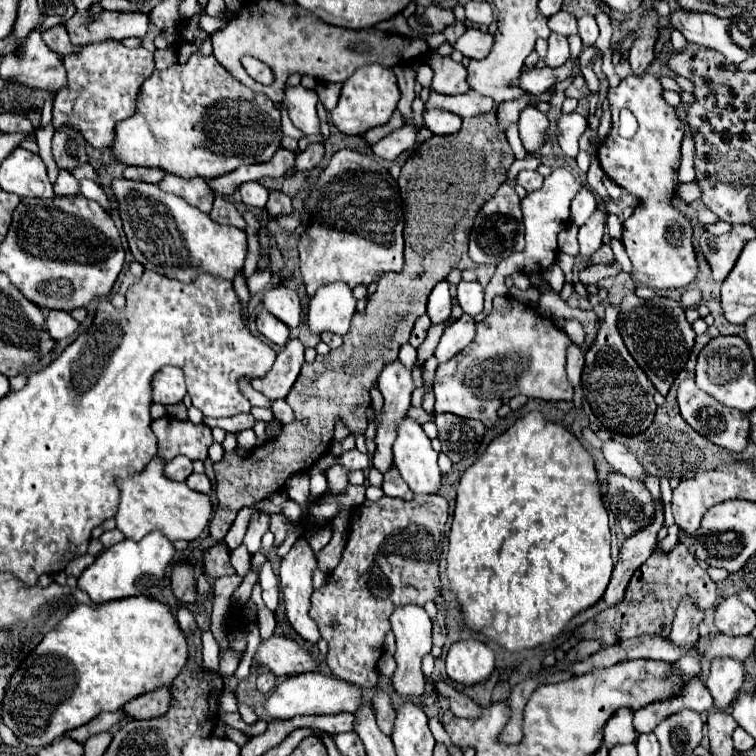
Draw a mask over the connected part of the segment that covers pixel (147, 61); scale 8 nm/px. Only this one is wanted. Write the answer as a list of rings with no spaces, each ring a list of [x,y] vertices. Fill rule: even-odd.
[[[97,41],[81,47],[77,53],[65,55],[67,85],[55,93],[53,125],[55,129],[69,123],[95,147],[109,147],[115,123],[135,113],[135,101],[143,81],[153,73],[153,53],[147,49],[127,49],[121,41]]]

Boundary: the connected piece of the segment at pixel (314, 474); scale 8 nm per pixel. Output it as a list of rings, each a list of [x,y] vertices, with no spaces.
[[[311,467],[311,495],[323,495],[327,491],[327,479],[325,475],[317,469],[317,467]]]

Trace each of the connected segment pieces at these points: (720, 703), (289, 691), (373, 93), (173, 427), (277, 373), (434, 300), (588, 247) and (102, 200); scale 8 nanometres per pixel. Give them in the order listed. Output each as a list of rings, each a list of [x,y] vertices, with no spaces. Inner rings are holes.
[[[715,657],[711,661],[711,673],[705,683],[715,699],[715,709],[725,711],[733,703],[745,683],[745,675],[745,663],[735,657]]]
[[[301,673],[301,675],[291,675],[283,679],[275,691],[267,695],[267,701],[263,703],[265,713],[271,719],[287,721],[293,719],[295,715],[333,715],[341,711],[355,711],[361,703],[361,693],[359,689],[351,687],[345,681],[339,681],[331,675],[321,675],[321,673]]]
[[[371,63],[371,65],[359,67],[343,83],[339,103],[331,111],[331,119],[333,119],[333,125],[345,135],[365,135],[369,129],[385,125],[391,119],[397,107],[397,101],[399,101],[399,89],[397,89],[393,71],[379,63]]]
[[[161,417],[161,419],[155,419],[151,423],[151,429],[153,433],[157,435],[157,443],[159,443],[159,451],[157,455],[163,457],[165,461],[171,461],[175,459],[177,455],[185,455],[189,457],[191,461],[195,459],[201,459],[205,461],[207,459],[207,449],[209,445],[213,443],[213,437],[211,437],[211,429],[205,425],[205,423],[191,423],[191,421],[179,421],[175,417]]]
[[[289,339],[283,351],[277,355],[275,365],[263,379],[253,379],[253,389],[261,391],[267,397],[287,397],[289,389],[293,387],[301,365],[303,365],[303,343],[299,339]]]
[[[441,281],[433,287],[429,301],[427,301],[427,315],[431,323],[443,323],[449,319],[451,313],[451,295],[449,295],[449,285],[447,281]]]
[[[599,209],[595,211],[595,215],[579,229],[579,257],[585,259],[587,263],[591,261],[591,255],[601,247],[601,237],[603,237],[603,229],[605,229],[605,219],[607,215],[603,215]]]
[[[81,179],[81,181],[79,181],[79,185],[81,185],[81,195],[85,195],[87,199],[97,201],[103,209],[109,209],[109,207],[111,207],[111,205],[109,205],[107,195],[103,193],[103,189],[101,189],[95,181],[91,181],[91,179]]]

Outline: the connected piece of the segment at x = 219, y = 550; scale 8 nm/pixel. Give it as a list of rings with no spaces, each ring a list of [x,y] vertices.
[[[215,545],[205,553],[205,573],[211,577],[235,573],[235,569],[229,563],[229,549],[225,545]]]

